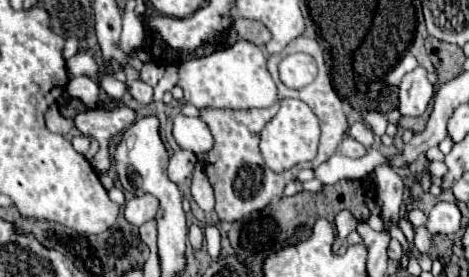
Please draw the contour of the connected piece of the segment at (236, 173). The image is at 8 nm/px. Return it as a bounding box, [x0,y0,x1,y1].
[199,104,299,222]

